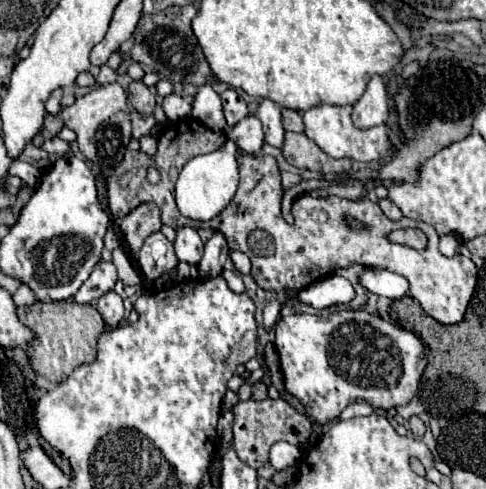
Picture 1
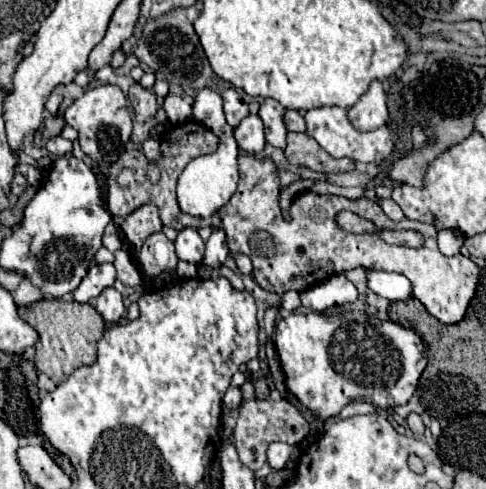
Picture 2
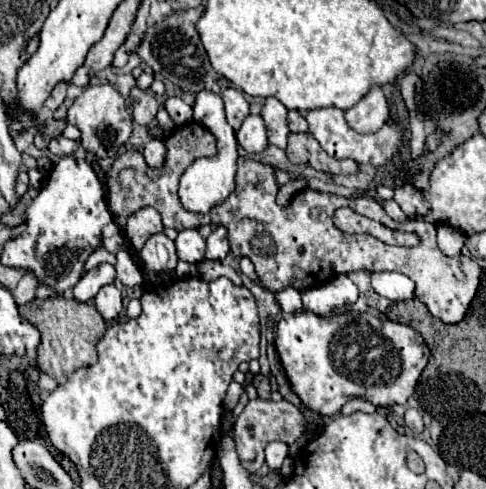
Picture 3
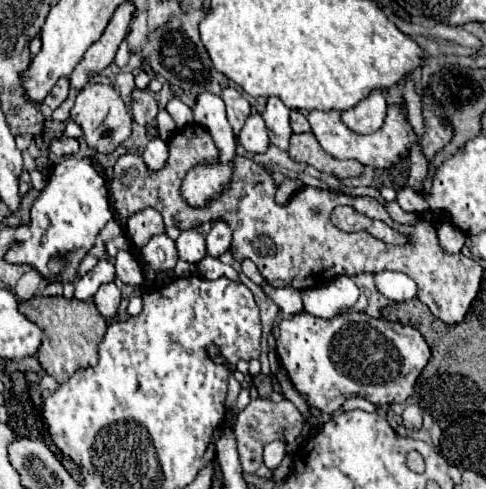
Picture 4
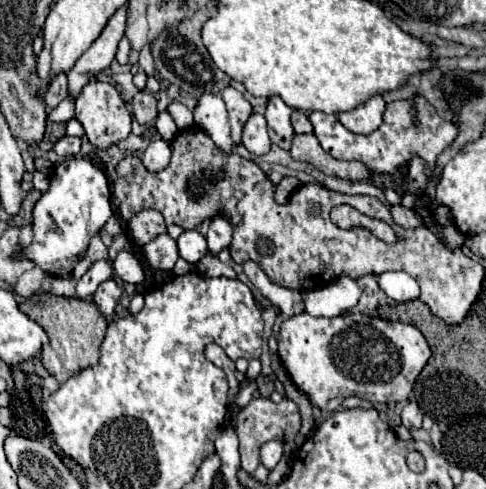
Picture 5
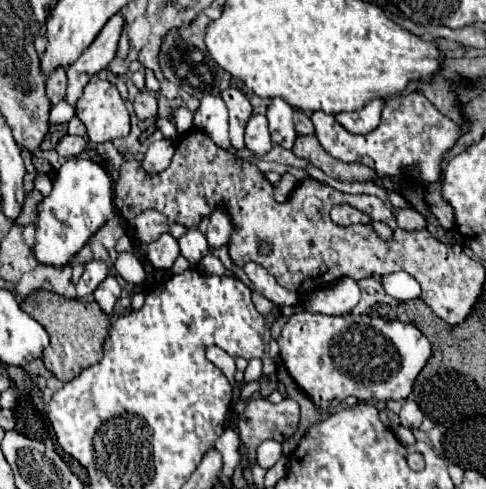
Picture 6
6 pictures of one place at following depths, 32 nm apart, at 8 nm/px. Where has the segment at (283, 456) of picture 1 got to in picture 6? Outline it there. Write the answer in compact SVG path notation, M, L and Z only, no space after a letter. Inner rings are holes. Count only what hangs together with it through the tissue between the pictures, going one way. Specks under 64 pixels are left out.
M264 440L264 444L260 444L260 448L256 450L256 464L262 466L264 470L272 468L280 458L282 458L282 444L276 440Z

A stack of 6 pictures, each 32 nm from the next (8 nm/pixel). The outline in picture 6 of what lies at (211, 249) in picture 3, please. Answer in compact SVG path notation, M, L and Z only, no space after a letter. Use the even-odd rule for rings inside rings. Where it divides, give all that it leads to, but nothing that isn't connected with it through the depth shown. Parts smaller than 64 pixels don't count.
M218 208L218 212L212 212L210 222L208 222L208 232L206 232L206 240L212 248L218 248L222 244L228 244L230 240L230 232L232 232L232 222L230 216Z

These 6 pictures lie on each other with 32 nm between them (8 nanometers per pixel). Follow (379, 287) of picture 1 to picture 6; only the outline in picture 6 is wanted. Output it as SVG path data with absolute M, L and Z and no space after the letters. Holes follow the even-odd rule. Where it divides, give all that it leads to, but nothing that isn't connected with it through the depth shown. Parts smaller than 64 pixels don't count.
M396 272L384 276L382 286L396 300L414 300L420 296L420 284L408 272Z

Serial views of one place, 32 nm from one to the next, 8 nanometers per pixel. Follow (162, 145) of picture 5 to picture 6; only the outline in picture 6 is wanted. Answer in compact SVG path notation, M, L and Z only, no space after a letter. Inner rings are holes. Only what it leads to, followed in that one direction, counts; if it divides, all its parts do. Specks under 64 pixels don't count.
M162 139L160 142L154 142L150 144L150 148L146 150L144 154L144 160L142 160L142 168L146 174L158 174L162 170L166 170L172 162L172 156L174 156L174 140Z

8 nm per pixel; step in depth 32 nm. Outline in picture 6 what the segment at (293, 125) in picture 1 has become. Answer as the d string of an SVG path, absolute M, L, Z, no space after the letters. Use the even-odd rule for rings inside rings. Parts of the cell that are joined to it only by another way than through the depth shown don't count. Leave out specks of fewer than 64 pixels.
M302 110L294 112L294 124L296 124L298 134L314 134L314 124L312 124L310 116L304 114Z

